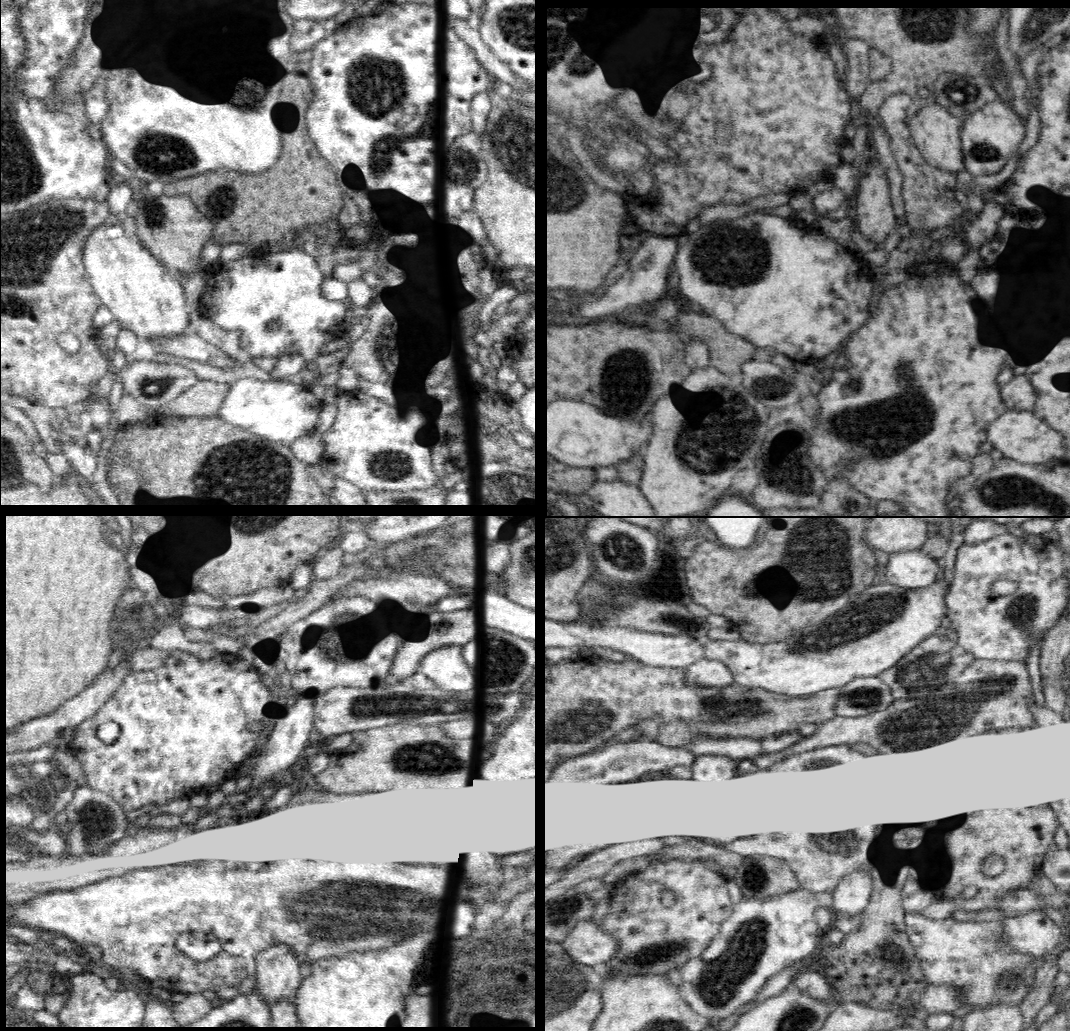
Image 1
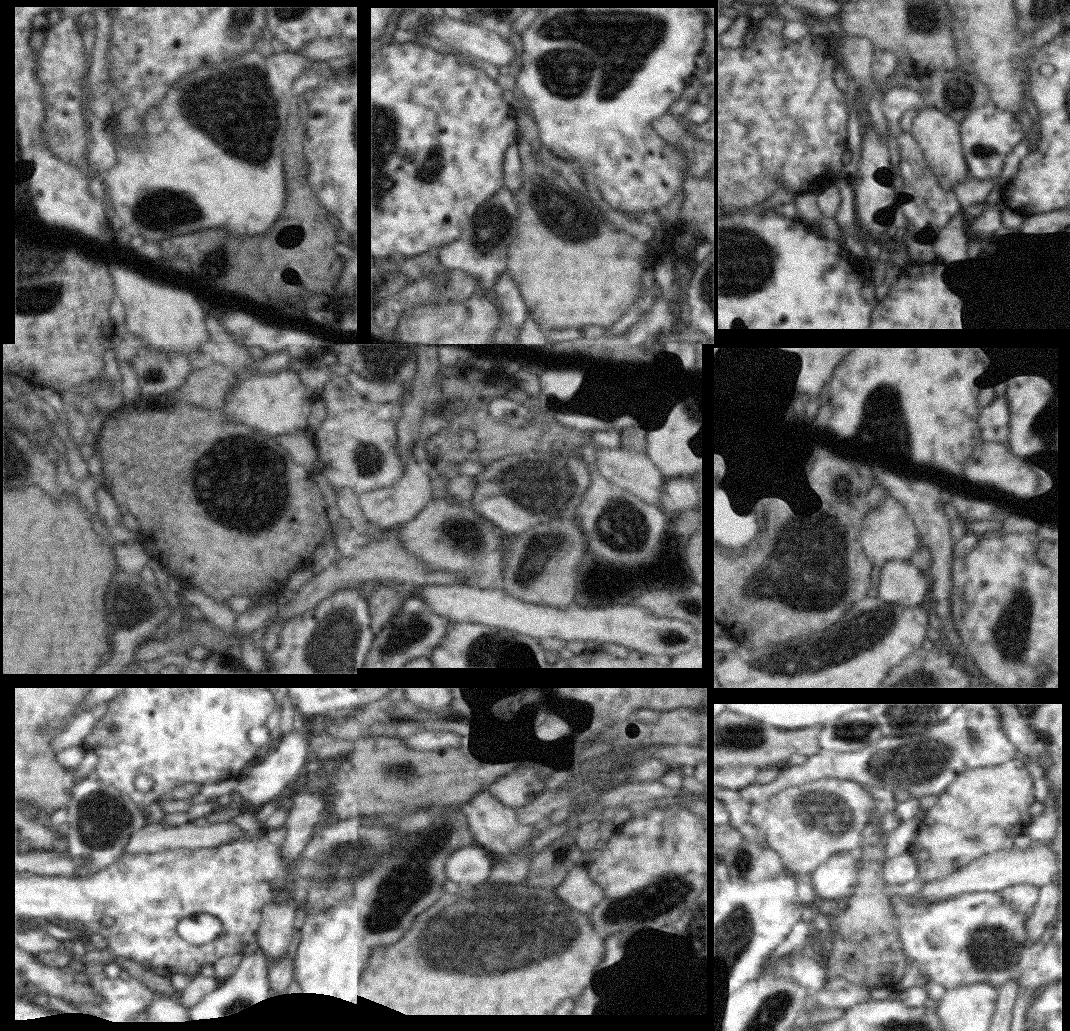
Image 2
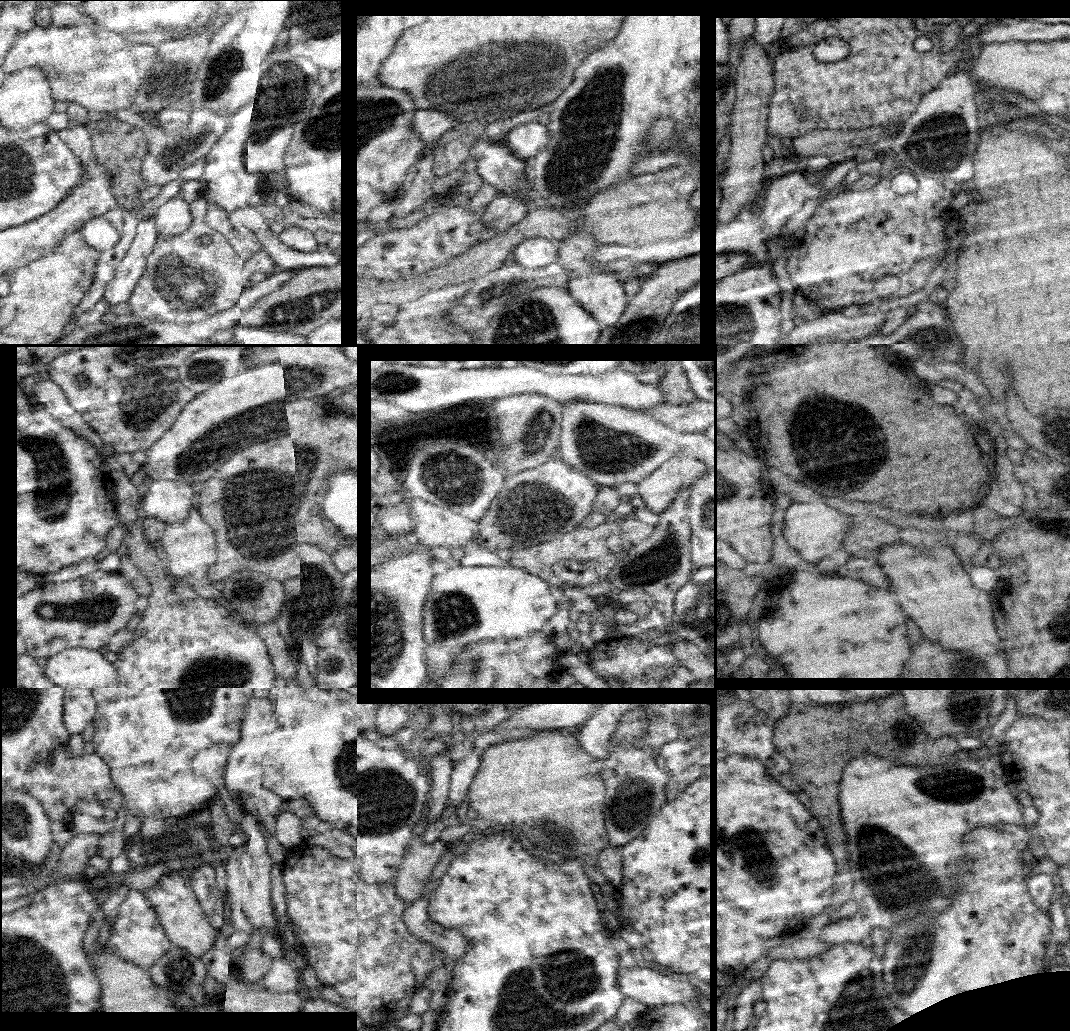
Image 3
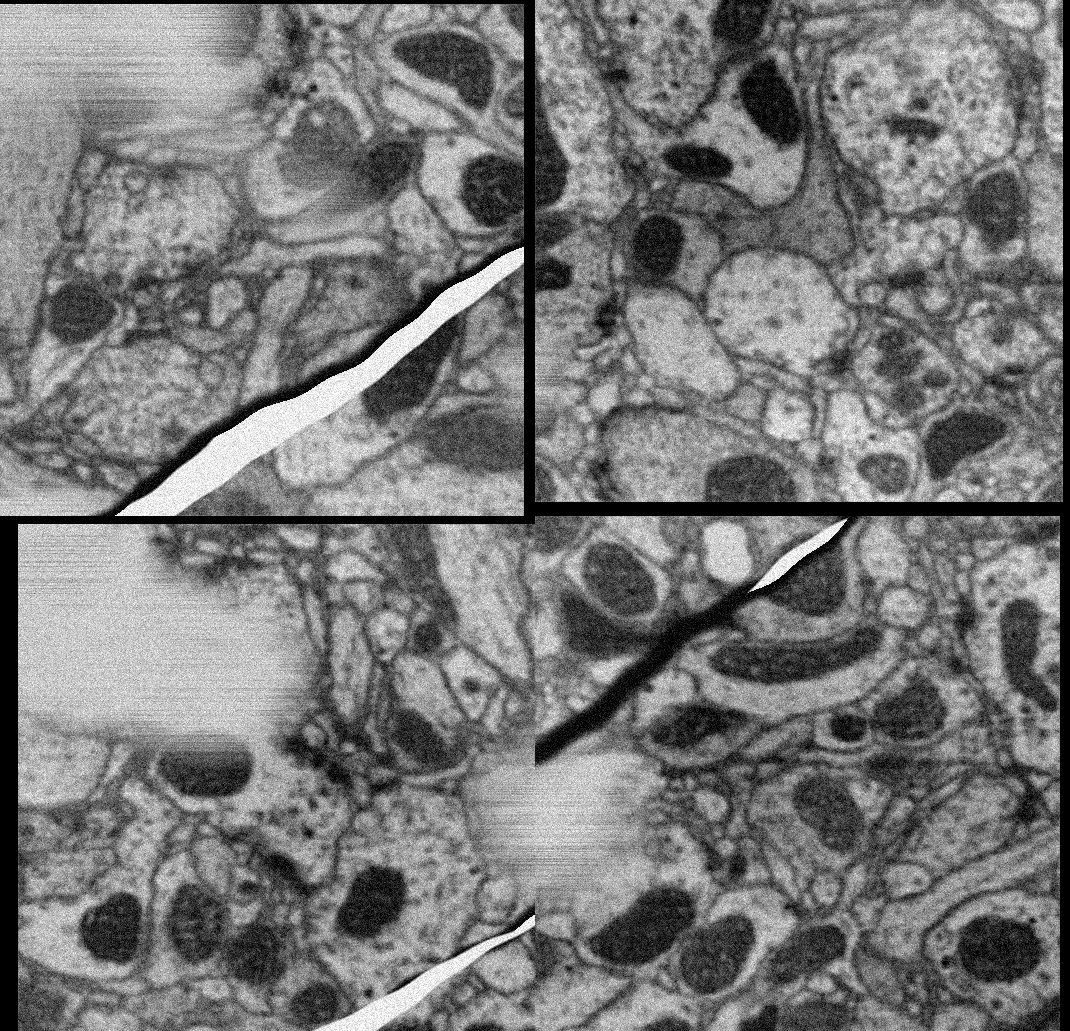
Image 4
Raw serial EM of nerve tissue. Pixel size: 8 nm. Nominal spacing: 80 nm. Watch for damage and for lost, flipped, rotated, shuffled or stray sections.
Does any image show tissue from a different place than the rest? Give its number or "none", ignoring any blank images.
none

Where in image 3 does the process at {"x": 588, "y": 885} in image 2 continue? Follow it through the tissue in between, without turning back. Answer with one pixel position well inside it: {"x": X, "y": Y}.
{"x": 429, "y": 126}

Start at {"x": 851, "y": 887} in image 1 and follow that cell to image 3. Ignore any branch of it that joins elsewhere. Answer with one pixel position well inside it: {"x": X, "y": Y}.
{"x": 173, "y": 216}

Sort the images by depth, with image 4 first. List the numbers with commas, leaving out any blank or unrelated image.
4, 3, 2, 1

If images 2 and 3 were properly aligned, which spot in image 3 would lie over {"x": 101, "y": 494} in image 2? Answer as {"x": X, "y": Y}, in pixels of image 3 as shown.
{"x": 974, "y": 423}

